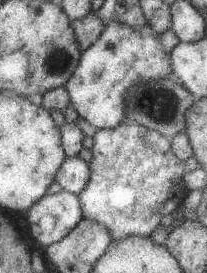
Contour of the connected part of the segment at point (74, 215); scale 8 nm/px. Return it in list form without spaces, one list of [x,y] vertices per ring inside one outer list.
[[[64,190],[44,195],[26,213],[30,234],[40,246],[62,240],[83,218],[79,196]]]

